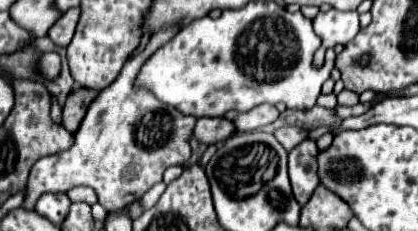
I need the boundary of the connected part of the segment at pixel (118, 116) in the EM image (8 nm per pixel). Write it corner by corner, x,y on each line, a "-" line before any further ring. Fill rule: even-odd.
166,27
166,31
158,31
158,35
150,37
146,49
126,61
114,83
102,89
88,105
88,111
74,133
74,145
68,151
40,159
32,167
26,199
22,203
24,209
32,211
44,193
68,193
72,187
86,185
96,191
98,203
110,213
138,201
152,185
162,181
162,173
170,165
186,165
192,155
190,139
196,119
160,103
148,91
134,89
134,77
138,75
144,59
150,57
154,49
168,43
176,33
178,31
170,31
170,27

